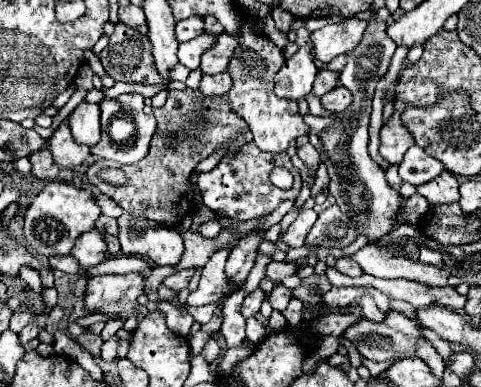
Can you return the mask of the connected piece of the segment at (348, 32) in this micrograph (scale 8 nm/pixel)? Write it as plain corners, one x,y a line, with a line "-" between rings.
349,18
343,24
327,24
311,32
311,42
315,44
315,58
321,62
331,62
339,54
351,52
367,28
365,20

